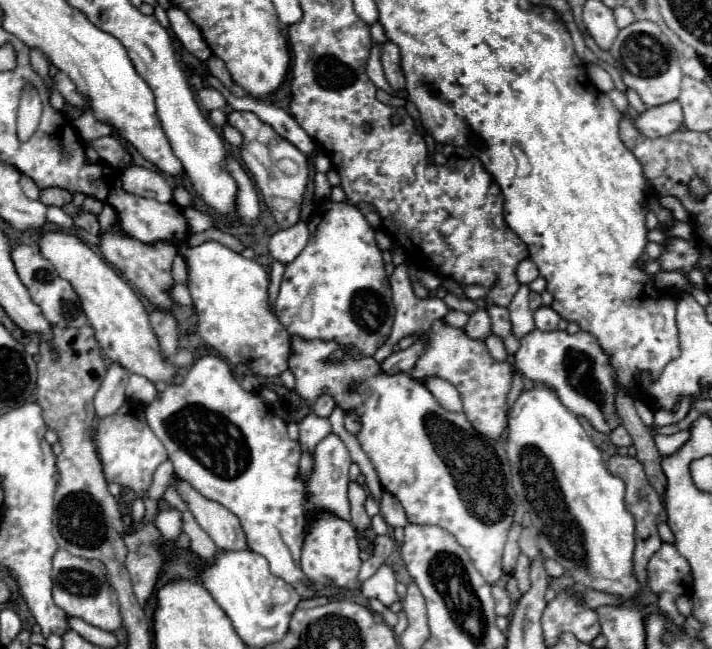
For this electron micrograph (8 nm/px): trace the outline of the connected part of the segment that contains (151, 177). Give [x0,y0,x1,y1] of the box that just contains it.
[123,166,171,202]

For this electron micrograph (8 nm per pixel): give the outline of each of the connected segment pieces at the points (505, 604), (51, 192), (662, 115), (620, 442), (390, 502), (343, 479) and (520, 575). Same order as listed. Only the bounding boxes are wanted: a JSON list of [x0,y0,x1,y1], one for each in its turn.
[[491,584,511,616],[39,188,71,206],[635,100,683,138],[609,426,631,446],[379,490,407,528],[305,434,351,520],[513,554,529,592]]

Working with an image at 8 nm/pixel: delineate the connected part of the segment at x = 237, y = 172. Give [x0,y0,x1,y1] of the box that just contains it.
[227,156,259,222]

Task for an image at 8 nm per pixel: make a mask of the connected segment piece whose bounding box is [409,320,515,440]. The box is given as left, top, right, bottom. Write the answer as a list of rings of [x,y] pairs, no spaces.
[[[437,320],[437,324],[433,324],[433,328],[421,338],[425,338],[429,344],[409,374],[417,380],[425,376],[441,376],[449,380],[459,390],[463,400],[463,412],[473,428],[477,428],[477,432],[481,432],[483,436],[499,440],[503,428],[507,426],[505,398],[511,388],[511,376],[515,372],[513,366],[509,362],[495,362],[485,342],[471,340],[465,336],[463,330],[451,328],[441,320]]]

